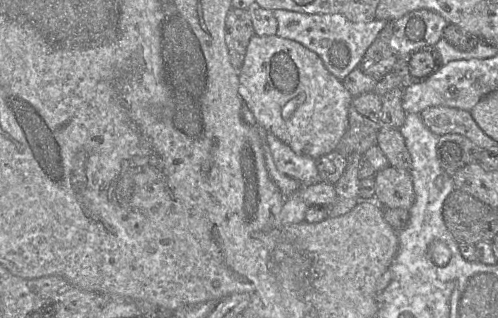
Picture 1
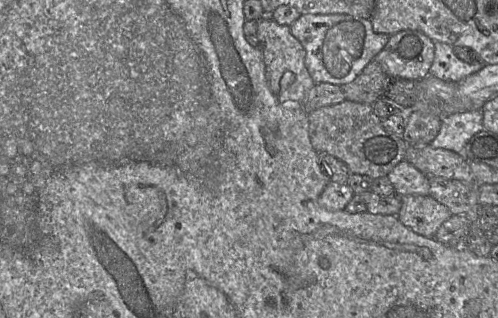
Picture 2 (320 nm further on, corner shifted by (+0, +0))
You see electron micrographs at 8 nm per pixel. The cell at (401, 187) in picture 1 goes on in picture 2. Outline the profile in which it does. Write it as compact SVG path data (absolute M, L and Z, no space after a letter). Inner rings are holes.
M405 195L401 197L399 221L415 233L434 237L439 227L452 215L448 208L431 195Z

